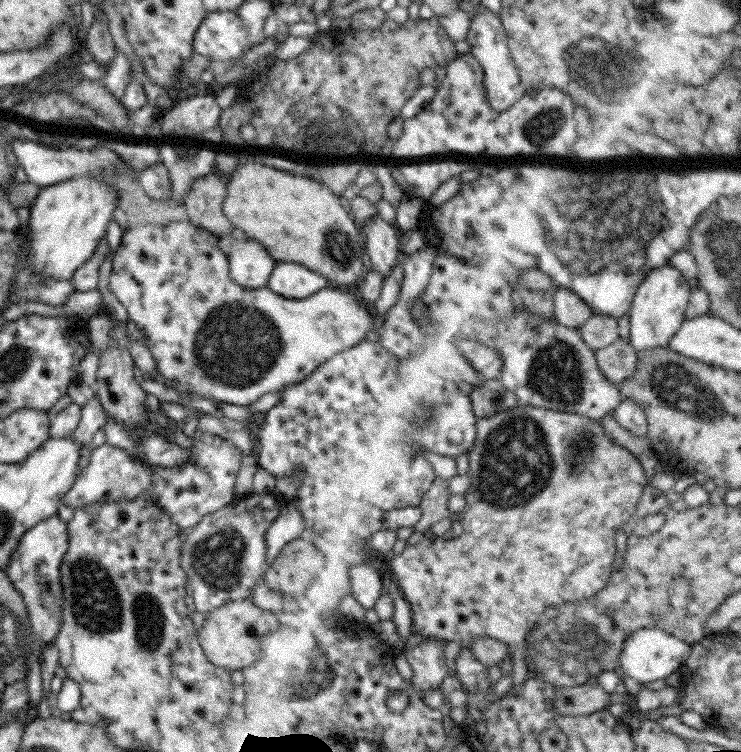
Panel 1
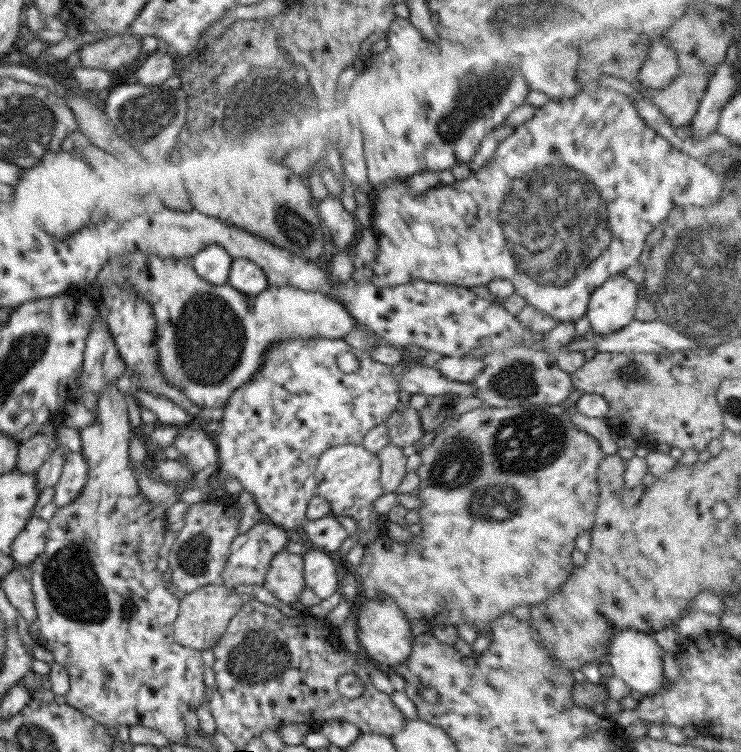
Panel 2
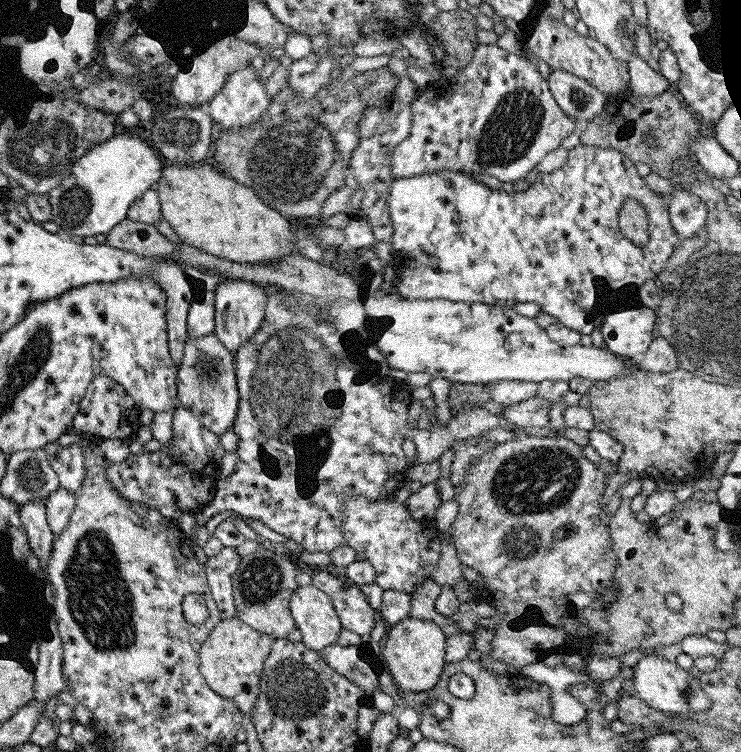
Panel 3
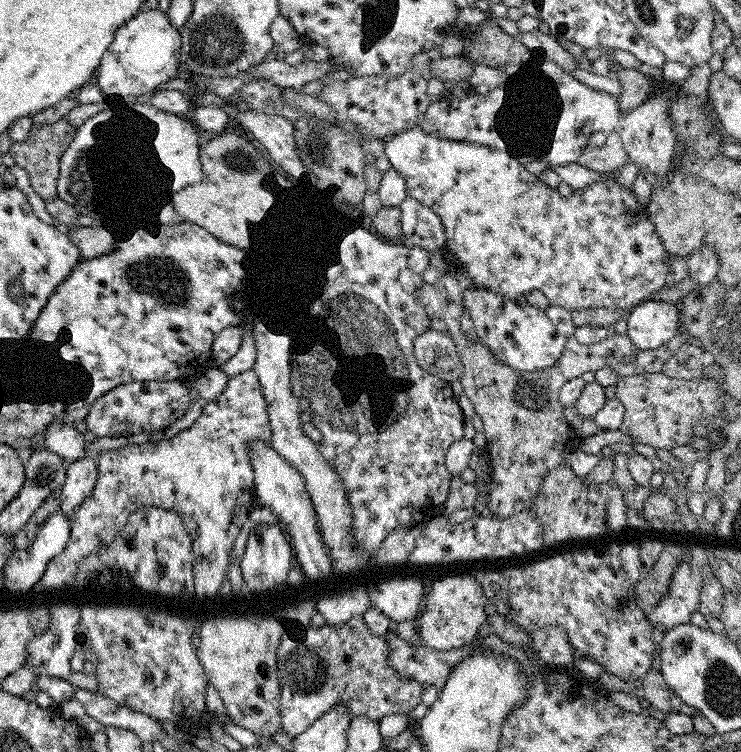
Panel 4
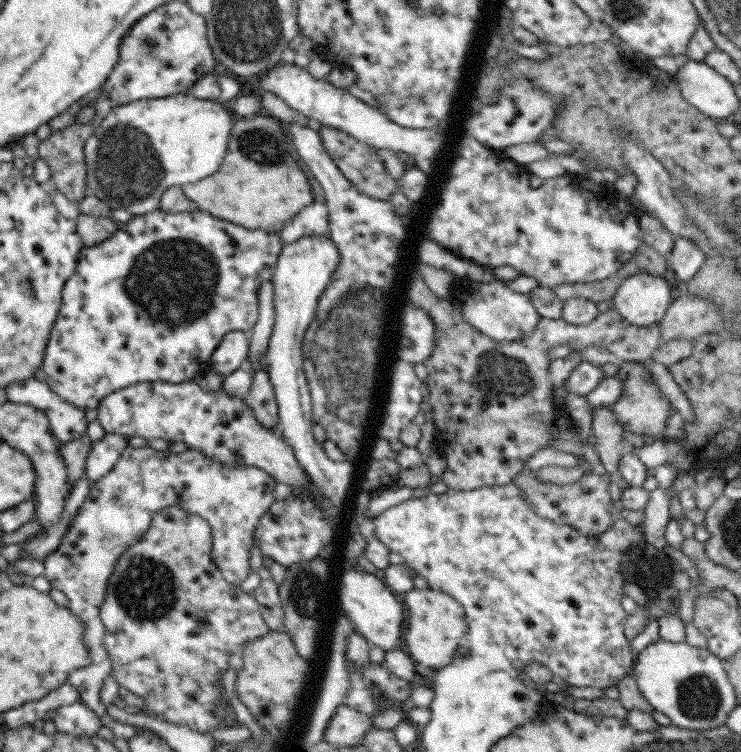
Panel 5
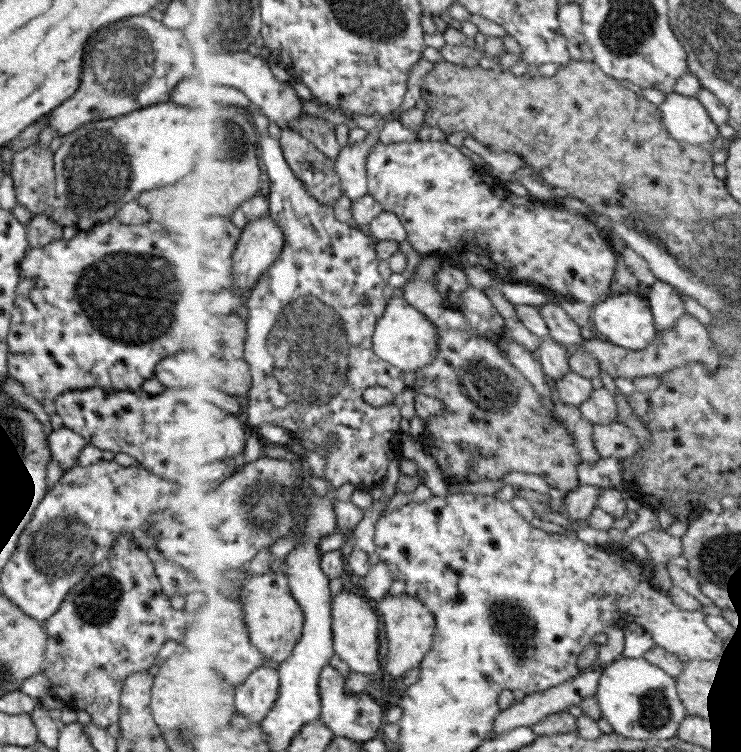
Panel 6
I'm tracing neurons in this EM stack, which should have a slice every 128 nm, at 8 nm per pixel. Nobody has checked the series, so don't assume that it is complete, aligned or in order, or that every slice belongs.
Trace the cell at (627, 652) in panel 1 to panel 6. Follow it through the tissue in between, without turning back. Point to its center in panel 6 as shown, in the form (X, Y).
(640, 703)

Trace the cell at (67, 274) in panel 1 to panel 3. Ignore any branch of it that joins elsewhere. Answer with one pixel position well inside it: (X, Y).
(115, 173)

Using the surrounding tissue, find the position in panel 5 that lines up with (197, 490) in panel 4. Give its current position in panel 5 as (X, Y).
(212, 488)

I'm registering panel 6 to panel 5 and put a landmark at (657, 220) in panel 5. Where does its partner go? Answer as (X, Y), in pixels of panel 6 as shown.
(642, 246)

